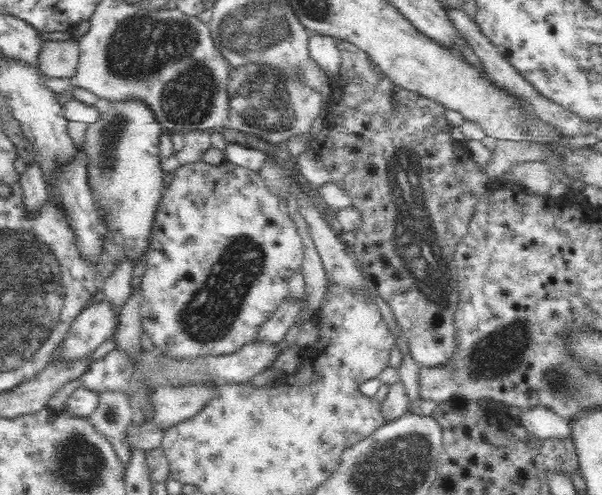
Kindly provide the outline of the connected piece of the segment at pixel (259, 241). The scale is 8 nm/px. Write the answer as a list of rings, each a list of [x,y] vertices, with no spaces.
[[[200,160],[194,163],[181,165],[174,171],[171,183],[160,199],[156,209],[155,223],[152,225],[153,238],[151,239],[151,250],[147,255],[147,266],[142,277],[141,288],[144,294],[142,304],[142,321],[146,335],[150,337],[156,350],[162,357],[168,357],[174,361],[196,361],[206,357],[222,357],[236,353],[246,344],[256,341],[259,331],[273,316],[278,306],[290,295],[288,290],[288,276],[302,269],[303,245],[298,230],[287,208],[286,199],[280,198],[266,187],[264,180],[258,172],[241,167],[235,163],[224,161],[215,166]]]

